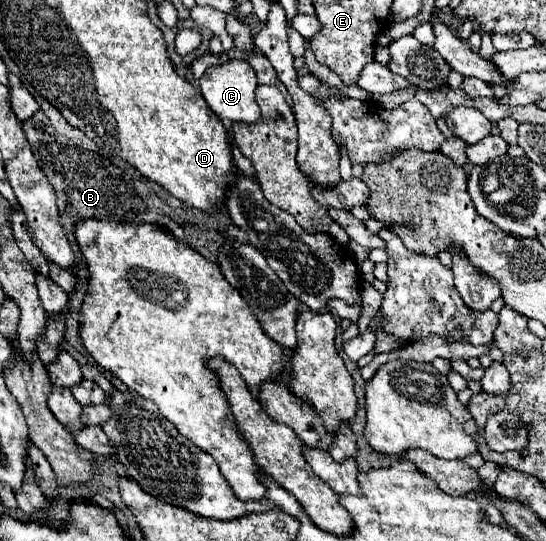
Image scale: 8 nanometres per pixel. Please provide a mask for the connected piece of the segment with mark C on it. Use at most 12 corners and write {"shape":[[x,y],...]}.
{"shape":[[245,60],[207,68],[199,88],[221,120],[257,122],[257,76]]}

